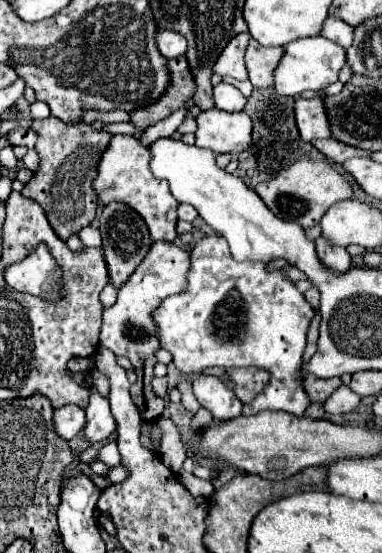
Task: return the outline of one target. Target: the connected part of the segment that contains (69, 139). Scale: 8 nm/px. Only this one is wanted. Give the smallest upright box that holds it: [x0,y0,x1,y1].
[21,116,111,240]

